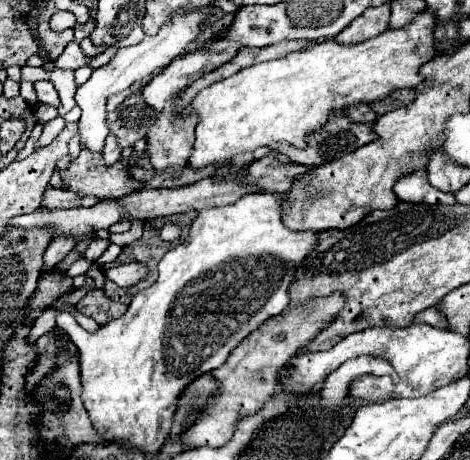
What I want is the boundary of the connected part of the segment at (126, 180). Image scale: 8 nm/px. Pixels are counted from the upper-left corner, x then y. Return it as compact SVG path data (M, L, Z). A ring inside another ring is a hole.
M82 150L80 156L70 162L70 168L60 174L72 192L94 194L100 200L122 198L142 188L142 182L130 176L128 164L116 162L106 166L100 152L94 156L94 152Z

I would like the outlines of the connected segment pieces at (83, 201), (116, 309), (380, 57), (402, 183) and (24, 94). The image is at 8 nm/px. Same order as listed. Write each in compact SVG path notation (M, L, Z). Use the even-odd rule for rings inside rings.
M48 188L42 198L42 208L54 210L54 208L82 208L82 206L94 206L100 204L100 200L94 200L94 196L72 196L72 192Z
M92 290L78 302L78 312L94 318L98 324L108 324L110 320L114 320L114 316L126 312L126 306L106 298L104 290Z
M432 8L420 12L406 28L388 28L376 38L364 40L364 44L338 44L336 40L322 40L310 44L304 52L292 52L290 56L276 58L270 62L254 64L250 68L238 70L234 76L214 82L212 86L198 92L198 96L188 106L188 112L198 114L200 122L196 126L196 142L190 154L190 166L200 170L204 166L216 164L220 160L232 160L232 156L242 152L254 152L270 142L290 142L296 148L304 148L304 136L308 132L320 130L332 110L348 108L356 102L374 102L390 96L390 92L400 88L416 88L424 76L420 74L422 64L436 56L434 30L438 20Z
M414 172L402 176L394 184L394 192L402 202L426 202L426 204L454 204L454 194L438 192L430 188L426 172Z
M21 81L20 84L20 96L29 104L36 105L38 99L34 89L34 85L29 84L29 82Z

